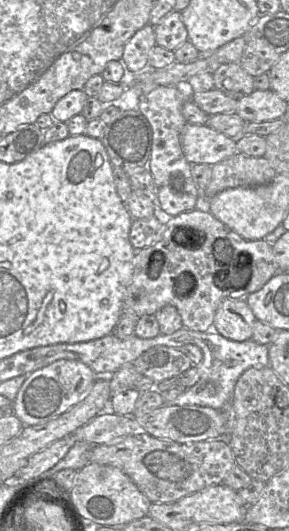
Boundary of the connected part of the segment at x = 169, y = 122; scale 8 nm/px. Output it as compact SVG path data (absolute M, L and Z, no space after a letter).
M180 82L175 86L161 86L141 96L140 112L149 121L152 133L152 149L147 169L152 174L157 186L157 196L164 217L174 217L180 213L195 209L200 195L191 173L191 166L185 158L181 136L187 121L182 108L190 100L192 89L188 82Z

